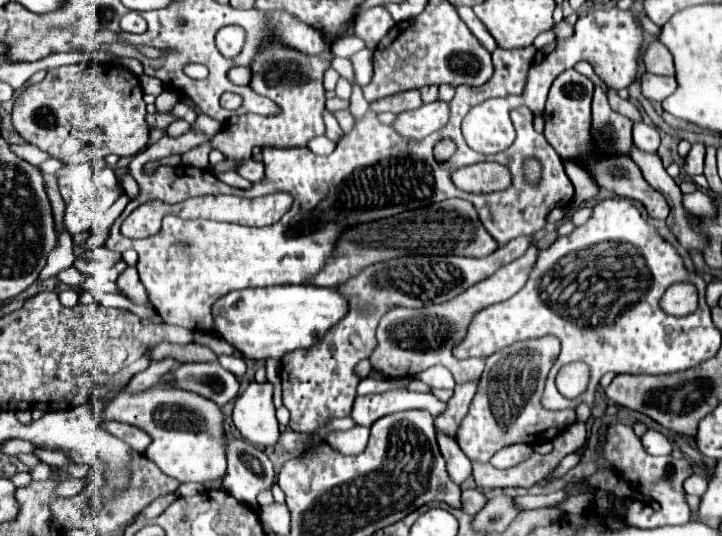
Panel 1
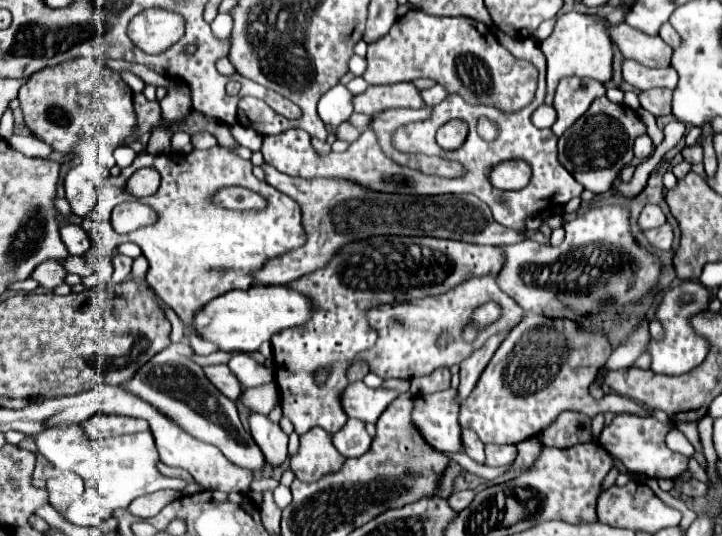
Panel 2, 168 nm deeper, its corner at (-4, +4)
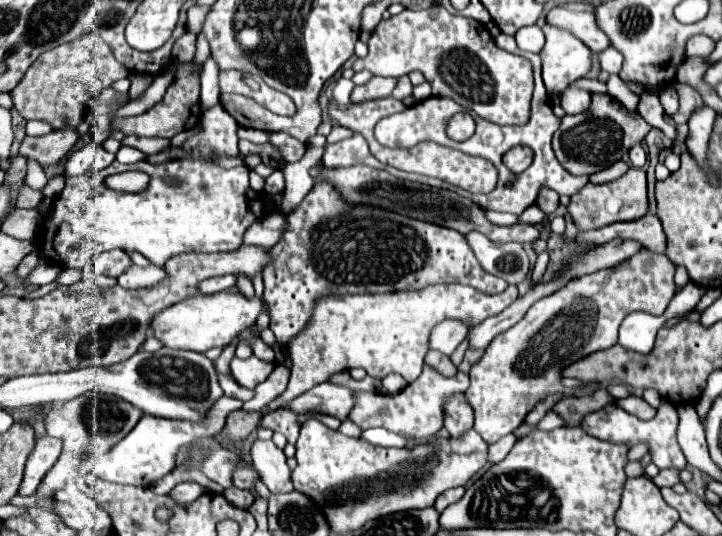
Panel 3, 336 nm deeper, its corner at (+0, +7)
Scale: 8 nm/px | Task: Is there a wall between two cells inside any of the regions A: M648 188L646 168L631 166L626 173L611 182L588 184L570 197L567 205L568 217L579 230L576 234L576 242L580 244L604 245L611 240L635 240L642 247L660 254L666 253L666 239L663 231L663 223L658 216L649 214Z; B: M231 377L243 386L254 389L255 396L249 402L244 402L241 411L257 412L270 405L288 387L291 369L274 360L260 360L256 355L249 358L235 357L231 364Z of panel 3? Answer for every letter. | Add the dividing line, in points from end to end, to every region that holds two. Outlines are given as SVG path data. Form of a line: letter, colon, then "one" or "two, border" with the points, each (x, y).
A: two, border (647, 213), (637, 219), (615, 221), (597, 228), (579, 231)
B: two, border (276, 363), (267, 376), (255, 389)

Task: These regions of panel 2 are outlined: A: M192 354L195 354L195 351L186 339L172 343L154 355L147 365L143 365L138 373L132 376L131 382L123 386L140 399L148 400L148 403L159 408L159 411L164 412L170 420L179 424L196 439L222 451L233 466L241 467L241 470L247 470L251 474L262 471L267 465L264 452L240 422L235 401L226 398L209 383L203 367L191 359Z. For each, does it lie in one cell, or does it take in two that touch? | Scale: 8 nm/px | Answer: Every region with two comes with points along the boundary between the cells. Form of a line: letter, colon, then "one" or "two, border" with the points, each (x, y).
A: one

